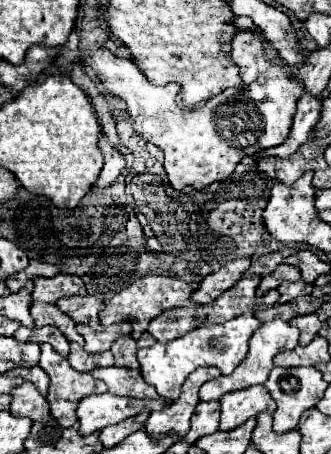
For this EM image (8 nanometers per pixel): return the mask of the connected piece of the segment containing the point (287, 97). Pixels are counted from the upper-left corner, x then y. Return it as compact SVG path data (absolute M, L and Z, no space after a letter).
M236 30L232 36L230 56L240 68L246 88L222 92L198 110L182 110L176 106L180 84L154 86L140 74L140 70L136 70L132 60L118 58L106 48L94 52L64 48L56 58L56 66L66 68L66 64L78 60L88 64L104 84L106 92L126 102L136 134L164 150L164 168L170 176L168 182L172 188L182 190L192 184L196 190L202 190L212 182L224 182L244 156L282 144L290 132L296 102L304 92L304 84L292 76L292 70L298 70L308 60L308 52L300 48L302 62L296 66L288 66L284 60L280 64L272 64L264 56L266 46L272 44L260 30Z

